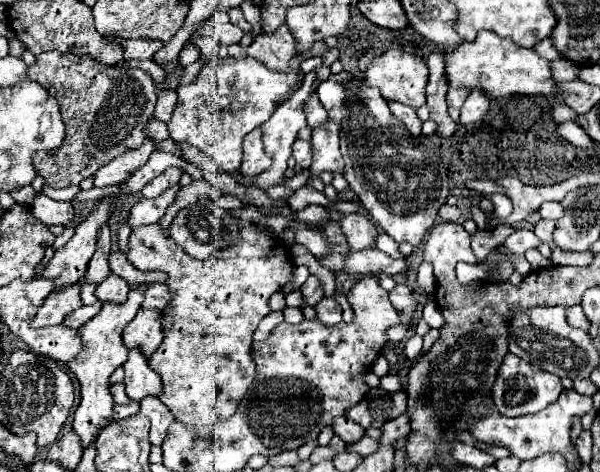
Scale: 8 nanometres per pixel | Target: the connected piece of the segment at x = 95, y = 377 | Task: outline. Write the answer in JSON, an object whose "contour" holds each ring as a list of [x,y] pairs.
{"contour":[[[131,284],[129,296],[123,304],[103,302],[101,312],[93,320],[89,320],[89,324],[83,324],[79,328],[83,348],[77,354],[77,358],[69,362],[69,368],[73,370],[73,374],[77,376],[77,380],[81,384],[81,404],[73,416],[73,430],[81,436],[83,446],[87,446],[93,440],[93,436],[97,434],[97,430],[101,426],[105,426],[113,416],[113,398],[109,394],[109,376],[113,374],[113,370],[117,366],[121,366],[127,360],[129,350],[125,348],[125,344],[121,340],[121,332],[139,312],[147,288],[149,288],[149,284]]]}

